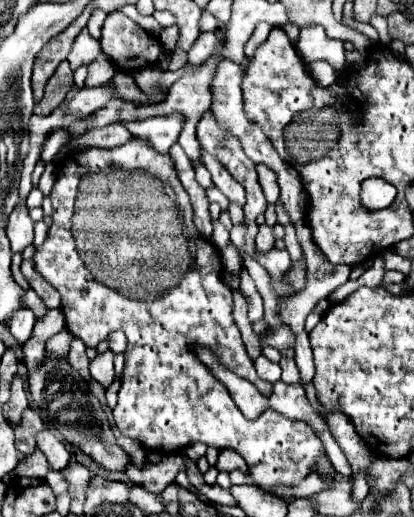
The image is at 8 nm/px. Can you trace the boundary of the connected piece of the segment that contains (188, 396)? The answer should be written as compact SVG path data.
M131 140L125 146L111 150L85 148L83 152L71 152L57 170L57 180L51 190L53 224L47 240L35 250L33 264L35 270L61 294L61 310L73 336L95 348L111 332L125 332L125 370L121 376L119 400L113 408L113 418L121 434L139 440L149 450L163 452L177 452L177 448L185 448L191 442L203 442L217 450L233 448L245 458L249 466L249 480L255 482L255 486L259 486L263 492L273 492L273 488L279 484L297 486L311 472L317 472L321 478L335 478L335 468L331 468L323 442L311 426L289 420L275 410L265 410L265 414L257 420L247 420L231 400L227 388L195 358L191 350L193 344L213 344L209 348L213 348L229 370L255 384L263 396L271 396L273 384L257 376L253 360L247 356L237 324L233 322L233 292L221 278L219 252L213 244L209 244L209 240L193 236L197 232L187 228L189 242L195 242L191 244L195 262L185 278L159 300L131 300L93 278L79 256L71 232L71 216L81 176L101 168L151 172L175 192L177 206L185 216L185 226L187 222L193 222L193 218L191 204L185 200L185 190L177 180L169 154L159 154L155 150L151 152L151 148L141 140Z

